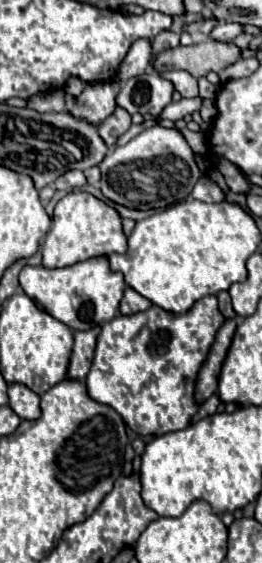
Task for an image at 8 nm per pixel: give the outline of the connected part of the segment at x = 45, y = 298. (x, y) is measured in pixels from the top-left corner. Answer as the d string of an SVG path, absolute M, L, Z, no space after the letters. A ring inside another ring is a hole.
M103 256L79 262L75 266L55 268L55 270L49 270L43 266L25 266L19 274L19 286L47 314L67 324L73 332L91 330L115 318L125 290L123 274L111 272L107 258Z

